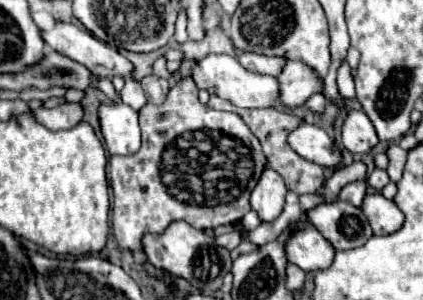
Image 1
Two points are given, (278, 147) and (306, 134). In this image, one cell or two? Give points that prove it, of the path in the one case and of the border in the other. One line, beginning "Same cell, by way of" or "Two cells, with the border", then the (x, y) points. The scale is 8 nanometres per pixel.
Two cells, with the border (304, 122), (288, 136), (288, 142), (300, 155), (300, 158), (311, 161), (316, 167)

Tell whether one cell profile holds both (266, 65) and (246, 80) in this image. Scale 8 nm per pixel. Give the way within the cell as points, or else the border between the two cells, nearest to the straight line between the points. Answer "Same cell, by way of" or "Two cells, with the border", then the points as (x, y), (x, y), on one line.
Two cells, with the border (237, 56), (239, 63), (241, 63), (241, 65), (245, 67), (245, 69), (253, 71), (253, 73), (260, 73), (261, 75), (270, 75), (277, 78)

